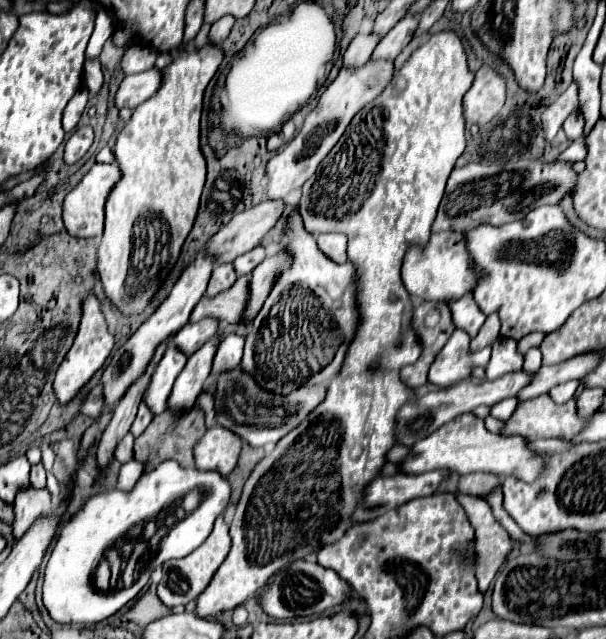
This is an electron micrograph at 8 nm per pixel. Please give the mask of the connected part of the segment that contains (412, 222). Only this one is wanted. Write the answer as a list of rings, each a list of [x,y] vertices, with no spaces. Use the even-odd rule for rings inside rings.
[[[453,30],[433,34],[395,72],[385,92],[351,120],[349,128],[319,164],[317,172],[303,184],[297,212],[305,222],[305,230],[313,236],[319,232],[343,232],[347,236],[347,256],[355,264],[359,278],[361,324],[347,350],[343,370],[329,384],[325,402],[319,404],[301,426],[281,438],[275,450],[255,466],[245,482],[231,522],[231,552],[207,590],[197,598],[195,614],[199,618],[215,618],[221,612],[233,610],[261,590],[279,568],[317,552],[321,544],[339,540],[351,526],[347,518],[351,518],[351,510],[355,510],[363,486],[379,476],[379,470],[385,464],[385,454],[395,444],[395,414],[407,400],[415,400],[415,392],[399,380],[399,370],[401,366],[417,362],[421,354],[421,346],[409,330],[413,304],[403,290],[399,266],[403,264],[407,246],[427,242],[437,206],[443,198],[445,182],[465,150],[463,96],[473,80],[475,72],[467,66],[461,38]],[[375,360],[381,364],[377,372],[369,370],[369,364]]]

